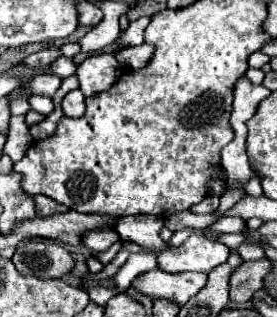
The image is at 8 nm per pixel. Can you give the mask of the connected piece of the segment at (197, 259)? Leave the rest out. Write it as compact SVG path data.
M200 230L180 247L158 253L158 267L166 273L182 271L202 271L210 273L214 267L222 265L230 255L230 249L222 243L214 243L202 237Z

